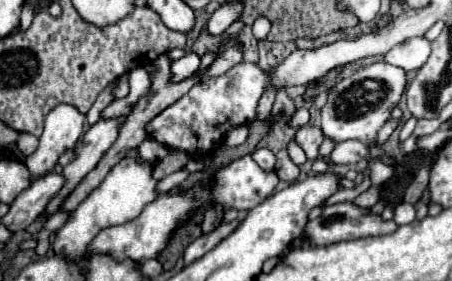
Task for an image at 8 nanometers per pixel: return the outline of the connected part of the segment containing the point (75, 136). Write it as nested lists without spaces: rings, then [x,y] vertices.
[[[59,104],[45,118],[45,130],[39,138],[39,148],[25,160],[33,178],[43,178],[55,166],[65,150],[71,150],[83,132],[85,116],[73,106]]]

